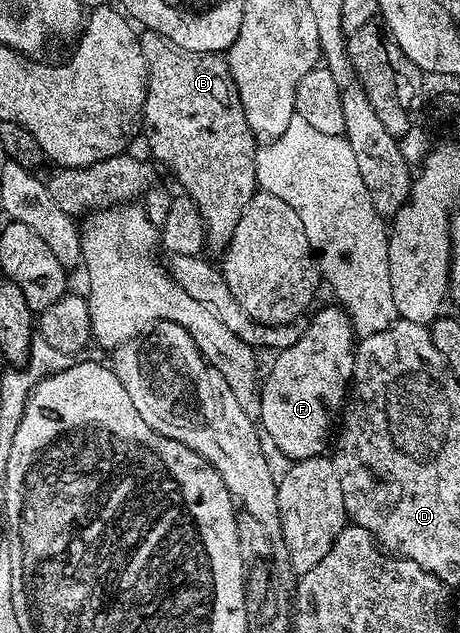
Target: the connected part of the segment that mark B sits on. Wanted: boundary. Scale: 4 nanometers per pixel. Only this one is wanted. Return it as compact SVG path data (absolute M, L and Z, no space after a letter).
M142 30L140 37L143 57L147 61L143 139L149 142L149 151L154 156L149 155L161 167L165 166L177 178L177 183L181 186L178 188L191 201L195 201L199 213L205 219L208 250L224 252L235 233L235 225L239 225L239 217L243 217L248 202L259 190L255 173L255 157L259 144L247 125L247 113L243 113L239 89L235 89L228 62L220 54L195 55L180 50L154 31Z

